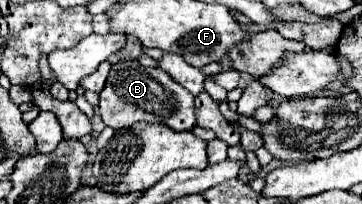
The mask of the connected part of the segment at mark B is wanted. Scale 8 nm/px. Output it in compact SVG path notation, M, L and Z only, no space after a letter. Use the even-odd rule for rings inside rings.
M122 60L110 68L104 90L100 92L100 116L106 126L118 130L138 122L164 124L176 132L194 128L194 96L182 88L162 68L146 68L136 60Z

